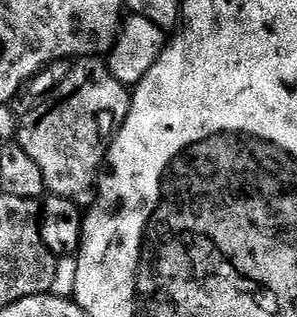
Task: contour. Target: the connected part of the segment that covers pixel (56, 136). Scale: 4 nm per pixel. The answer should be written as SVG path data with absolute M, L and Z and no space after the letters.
M101 57L80 58L71 65L67 79L56 87L45 100L39 101L27 115L20 118L16 141L32 156L32 161L44 176L44 184L50 194L64 196L79 204L93 203L98 179L106 165L106 154L118 135L118 129L130 111L131 91L116 76Z

